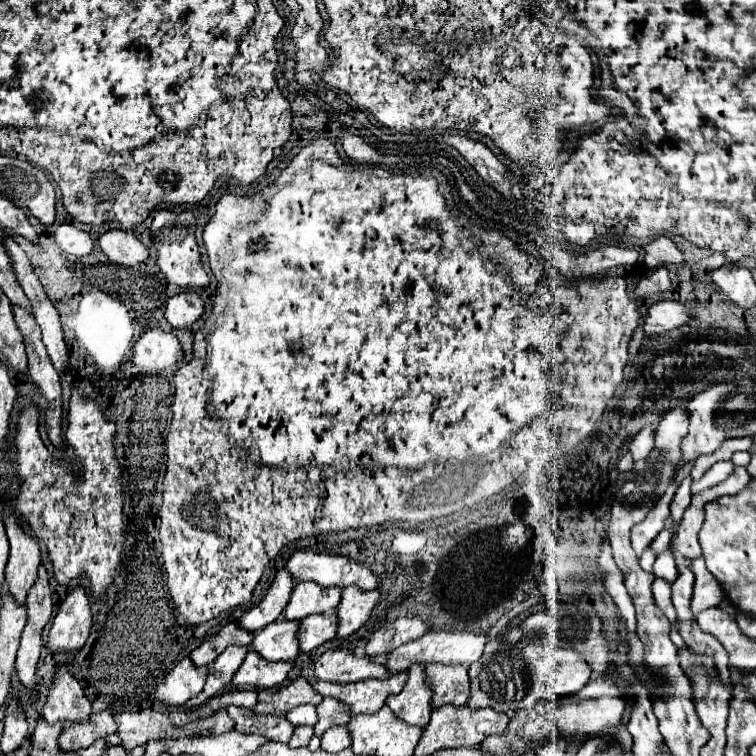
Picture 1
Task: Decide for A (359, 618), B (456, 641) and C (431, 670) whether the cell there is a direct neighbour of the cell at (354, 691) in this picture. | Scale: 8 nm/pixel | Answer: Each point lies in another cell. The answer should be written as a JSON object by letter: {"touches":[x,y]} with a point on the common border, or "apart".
{"A":"apart","B":{"touches":[398,671]},"C":"apart"}

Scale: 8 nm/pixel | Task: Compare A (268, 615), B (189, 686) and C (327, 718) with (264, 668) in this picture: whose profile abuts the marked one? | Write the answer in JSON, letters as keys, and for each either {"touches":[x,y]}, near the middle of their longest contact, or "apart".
{"A":"apart","B":"apart","C":"apart"}

